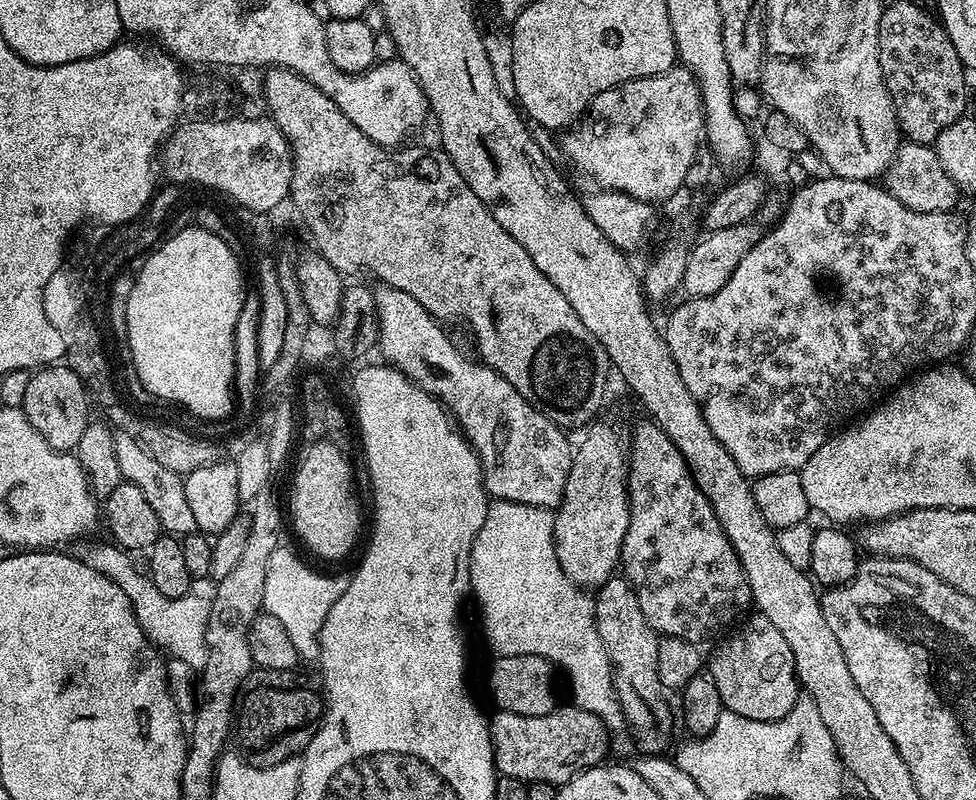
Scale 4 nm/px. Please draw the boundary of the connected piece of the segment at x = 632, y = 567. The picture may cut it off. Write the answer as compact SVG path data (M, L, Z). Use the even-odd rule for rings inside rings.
M651 422L630 432L628 505L630 522L620 547L622 575L632 583L642 615L653 630L700 646L727 624L735 625L745 615L744 607L752 604L738 554L734 554L706 494L688 473L682 454Z

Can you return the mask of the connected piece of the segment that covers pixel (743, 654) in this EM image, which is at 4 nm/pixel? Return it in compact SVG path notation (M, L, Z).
M759 614L753 617L753 620L745 619L735 629L737 632L713 654L712 661L709 664L707 661L706 672L714 678L714 686L718 686L727 711L742 718L770 722L790 714L796 705L798 681L794 654L790 654L790 645L774 627L774 622Z

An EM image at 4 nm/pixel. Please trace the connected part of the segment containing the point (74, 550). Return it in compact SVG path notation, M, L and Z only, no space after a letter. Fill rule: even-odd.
M80 537L63 545L62 550L76 561L83 562L90 569L98 570L110 578L126 594L136 621L156 647L173 659L184 661L193 668L202 668L208 657L205 636L209 612L212 609L211 599L207 595L198 596L196 592L188 593L182 598L168 598L166 594L159 592L158 586L143 569L136 568L132 562L133 557L125 549L112 542L100 544L94 541L92 538Z

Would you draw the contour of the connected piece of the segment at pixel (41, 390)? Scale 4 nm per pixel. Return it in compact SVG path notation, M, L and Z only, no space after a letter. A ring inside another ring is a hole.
M57 362L32 372L30 383L26 386L23 410L30 426L34 426L34 430L38 430L38 434L42 434L54 450L72 452L90 423L88 404L90 397L78 374L74 374L67 363Z

